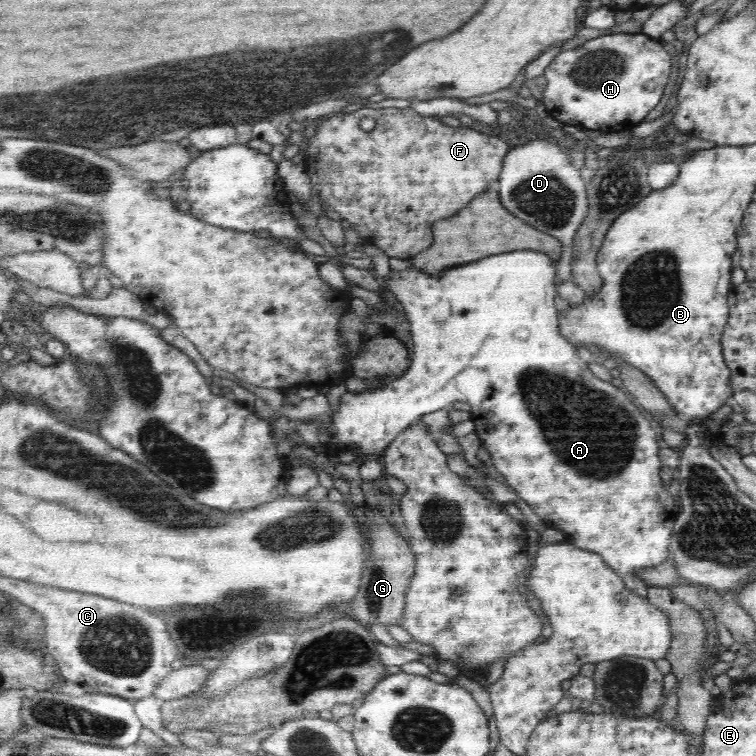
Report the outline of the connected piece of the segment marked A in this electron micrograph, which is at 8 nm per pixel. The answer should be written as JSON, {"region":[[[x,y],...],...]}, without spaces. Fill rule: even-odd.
{"region":[[[512,250],[498,256],[488,256],[462,266],[444,270],[441,274],[426,274],[415,267],[405,271],[395,272],[390,270],[385,282],[389,290],[394,293],[398,302],[404,307],[407,320],[410,323],[410,334],[412,334],[412,359],[406,374],[392,378],[386,386],[376,390],[368,390],[362,394],[344,393],[340,398],[337,411],[332,412],[329,423],[322,423],[319,419],[302,420],[314,423],[318,427],[320,437],[328,445],[329,452],[339,454],[340,452],[356,452],[360,449],[366,454],[374,454],[385,450],[385,448],[401,433],[407,426],[417,421],[421,415],[433,413],[441,408],[449,408],[451,402],[468,402],[471,406],[471,420],[475,424],[474,441],[486,446],[486,450],[492,456],[492,464],[496,470],[506,478],[508,486],[511,486],[522,500],[525,500],[535,514],[542,518],[546,528],[557,528],[572,537],[570,544],[579,549],[589,549],[598,553],[622,578],[626,575],[636,576],[643,568],[656,566],[668,558],[668,549],[671,542],[671,532],[676,517],[679,514],[673,496],[664,486],[660,479],[660,468],[662,464],[658,459],[660,446],[656,439],[656,432],[652,429],[650,422],[638,412],[638,408],[628,400],[628,396],[610,382],[597,378],[588,368],[588,364],[578,357],[576,346],[570,343],[566,337],[558,331],[558,310],[554,307],[554,298],[557,290],[554,282],[556,276],[556,264],[543,252],[537,250]]]}

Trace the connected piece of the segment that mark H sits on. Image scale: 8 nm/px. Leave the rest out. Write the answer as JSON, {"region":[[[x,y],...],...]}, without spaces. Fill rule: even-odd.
{"region":[[[643,32],[640,34],[608,34],[601,35],[596,38],[587,40],[581,46],[574,49],[564,50],[557,54],[553,61],[544,69],[541,76],[544,76],[547,80],[546,88],[544,88],[544,106],[548,114],[556,120],[560,120],[561,124],[572,124],[572,126],[579,126],[583,130],[599,130],[601,133],[622,133],[623,131],[630,131],[644,121],[649,112],[658,106],[662,95],[664,94],[664,88],[670,80],[670,66],[672,66],[672,60],[670,54],[664,49],[662,41],[653,39]]]}

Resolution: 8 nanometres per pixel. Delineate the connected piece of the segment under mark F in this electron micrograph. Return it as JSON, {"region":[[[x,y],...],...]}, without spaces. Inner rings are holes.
{"region":[[[363,107],[356,110],[356,112],[350,112],[350,114],[339,111],[324,117],[326,120],[316,128],[316,135],[309,139],[309,145],[305,152],[307,159],[305,162],[306,170],[308,176],[311,178],[312,188],[314,192],[319,192],[320,198],[323,201],[322,206],[327,206],[335,210],[340,214],[342,219],[348,220],[352,224],[363,240],[362,245],[374,244],[374,246],[381,248],[389,258],[409,258],[428,248],[432,244],[432,230],[428,228],[428,224],[432,224],[438,218],[450,218],[450,216],[454,216],[456,212],[460,212],[462,208],[466,208],[468,202],[474,196],[486,192],[490,188],[490,184],[494,180],[498,180],[500,168],[502,168],[502,158],[507,156],[508,152],[508,144],[500,138],[476,132],[476,130],[471,128],[446,125],[441,122],[439,117],[422,116],[422,114],[417,114],[414,110],[411,110],[410,107],[402,108],[402,110],[398,108],[372,110],[372,108]],[[368,117],[374,118],[376,127],[371,132],[364,132],[364,130],[360,130],[360,121]]]}

